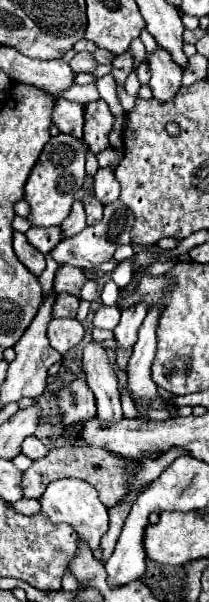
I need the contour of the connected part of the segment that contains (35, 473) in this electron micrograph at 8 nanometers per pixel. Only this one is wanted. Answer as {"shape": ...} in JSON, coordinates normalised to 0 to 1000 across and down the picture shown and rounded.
{"shape":[[[469,741],[249,744],[211,761],[163,764],[163,771],[105,791],[115,824],[124,827],[191,827],[211,821],[220,807],[239,801],[258,801],[258,797],[287,797],[287,794],[383,794],[383,797],[411,797],[421,804],[440,804],[469,814],[478,831],[517,844],[555,841],[555,834],[574,834],[574,827],[593,824],[593,781],[574,781],[574,761],[536,761],[526,751],[478,748]]]}

